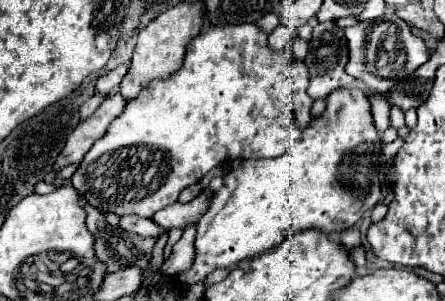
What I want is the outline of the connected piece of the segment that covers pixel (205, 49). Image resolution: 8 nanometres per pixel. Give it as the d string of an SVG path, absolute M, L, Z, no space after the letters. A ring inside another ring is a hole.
M254 23L208 27L196 35L186 47L184 65L172 79L154 81L136 99L128 101L124 111L110 123L106 135L84 155L72 175L72 185L78 195L102 213L152 217L162 207L174 203L184 187L200 181L226 159L262 159L286 153L302 139L302 131L312 121L312 99L306 93L310 75L308 67L296 61L288 49L274 51L266 39L268 35ZM282 109L288 109L286 121L282 121L286 117Z

